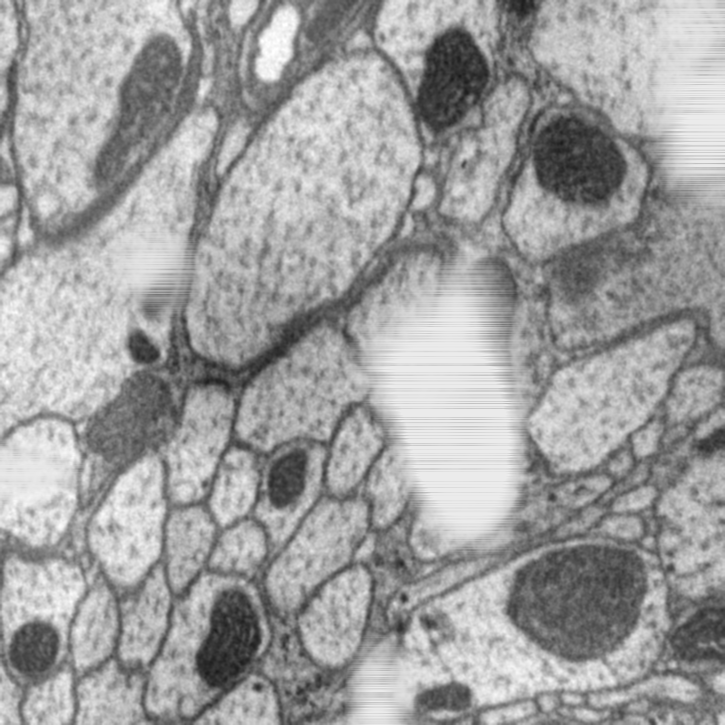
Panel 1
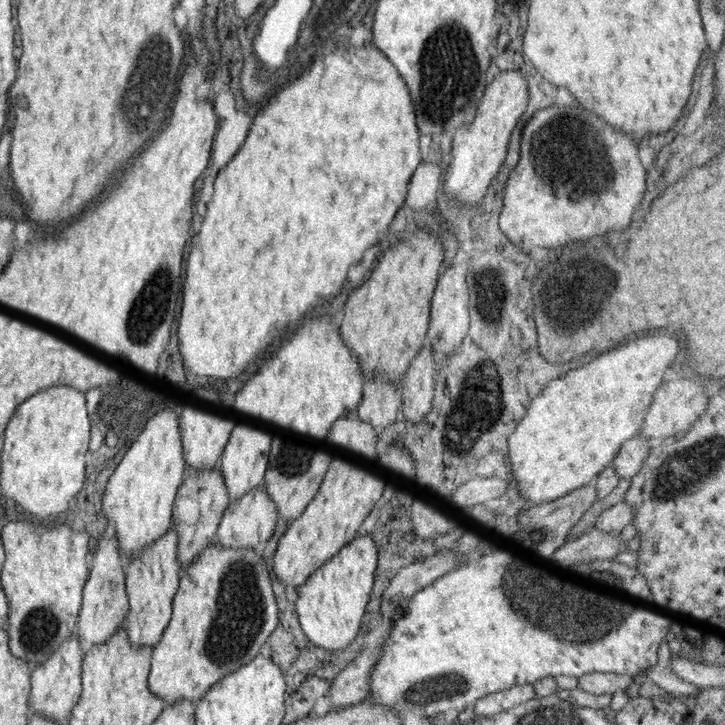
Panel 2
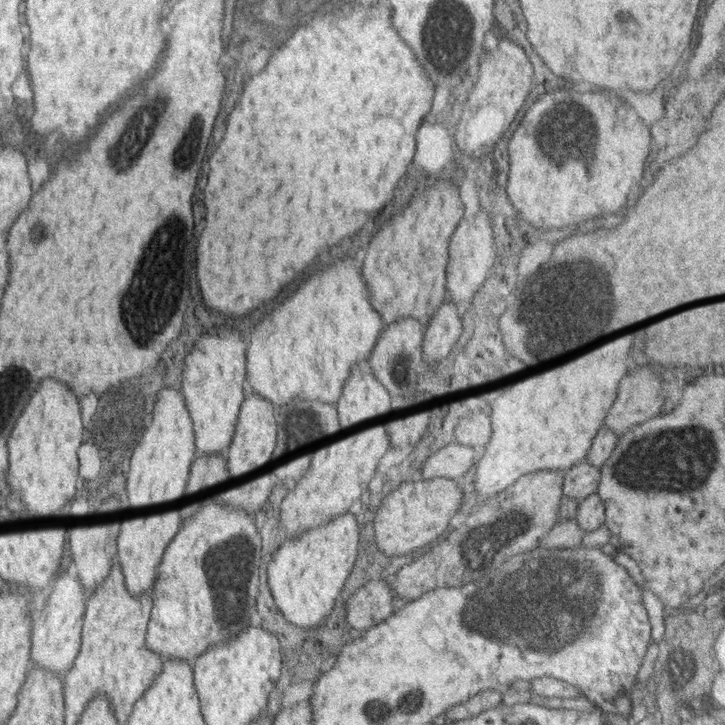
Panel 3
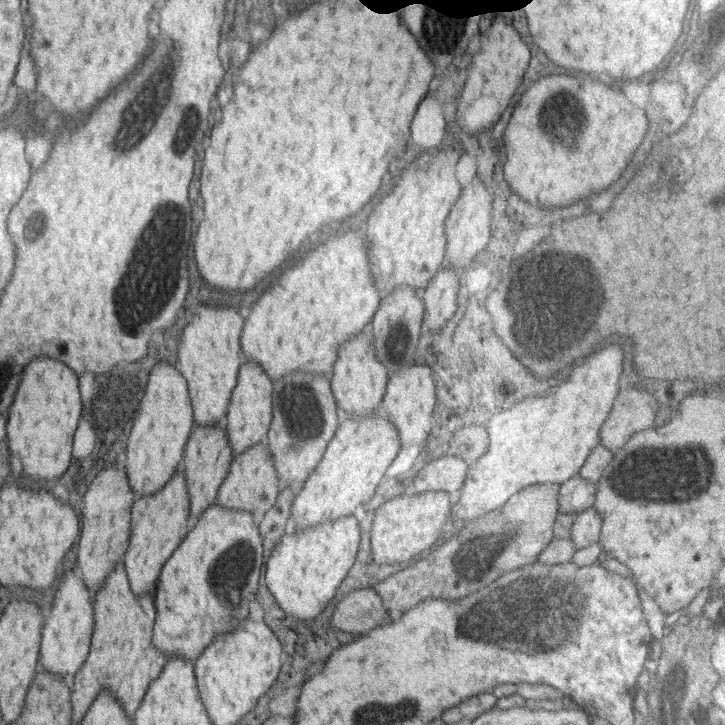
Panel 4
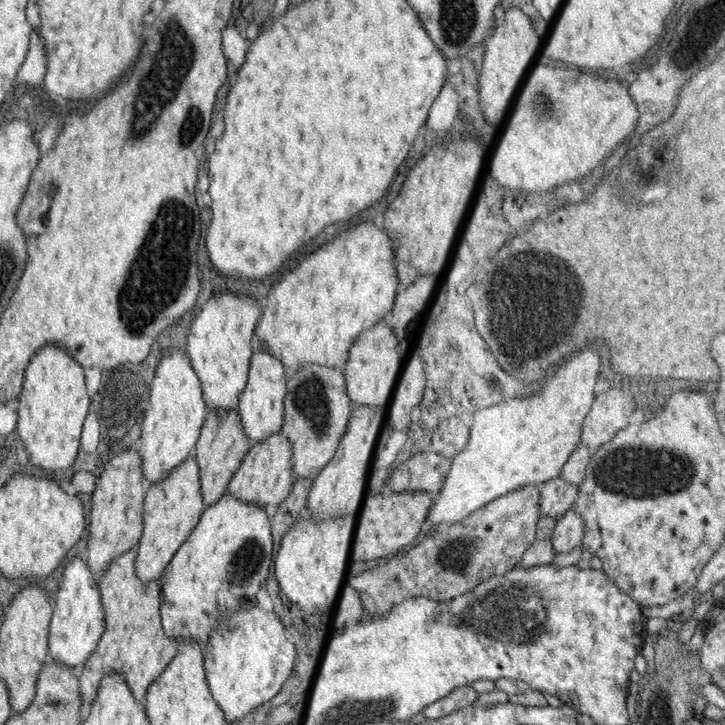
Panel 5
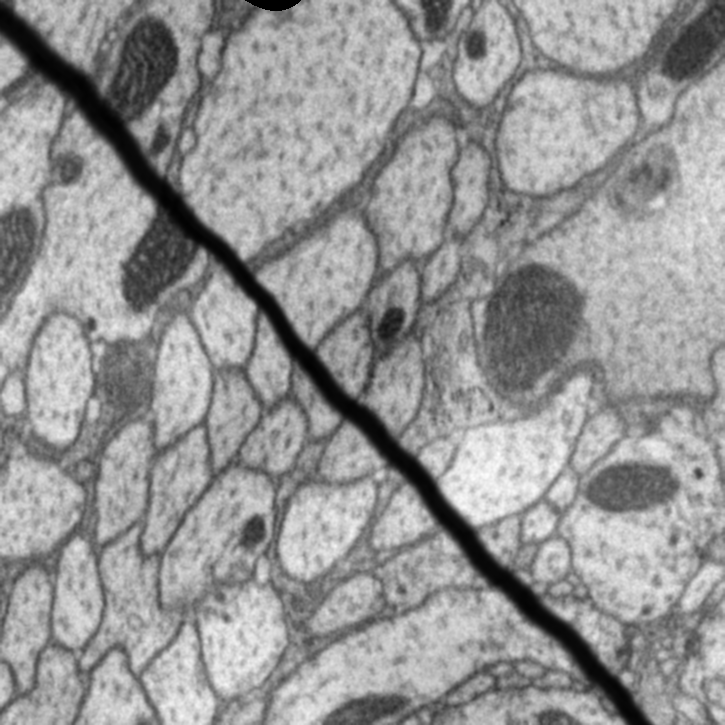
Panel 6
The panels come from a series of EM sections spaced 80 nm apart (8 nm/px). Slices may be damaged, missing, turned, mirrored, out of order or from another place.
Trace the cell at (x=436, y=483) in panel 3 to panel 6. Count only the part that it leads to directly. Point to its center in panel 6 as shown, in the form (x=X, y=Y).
(x=417, y=507)

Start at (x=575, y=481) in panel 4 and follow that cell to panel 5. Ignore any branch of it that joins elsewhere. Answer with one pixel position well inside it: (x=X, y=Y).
(x=557, y=495)

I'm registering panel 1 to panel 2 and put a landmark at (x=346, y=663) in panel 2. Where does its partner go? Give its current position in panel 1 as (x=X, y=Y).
(x=342, y=673)

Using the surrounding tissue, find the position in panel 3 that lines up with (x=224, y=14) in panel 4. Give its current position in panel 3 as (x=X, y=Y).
(x=225, y=17)

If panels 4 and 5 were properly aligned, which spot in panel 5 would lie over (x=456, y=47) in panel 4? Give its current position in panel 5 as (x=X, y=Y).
(x=472, y=52)

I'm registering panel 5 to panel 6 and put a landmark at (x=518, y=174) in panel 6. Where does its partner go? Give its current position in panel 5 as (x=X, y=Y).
(x=508, y=162)

